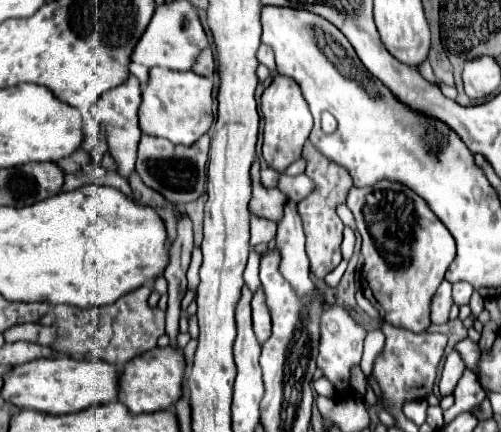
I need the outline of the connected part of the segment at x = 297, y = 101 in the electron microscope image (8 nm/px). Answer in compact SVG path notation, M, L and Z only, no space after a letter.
M276 75L270 87L262 93L260 110L264 119L262 156L272 169L284 171L290 163L300 159L302 145L312 131L312 115L302 97L300 85L286 75Z

